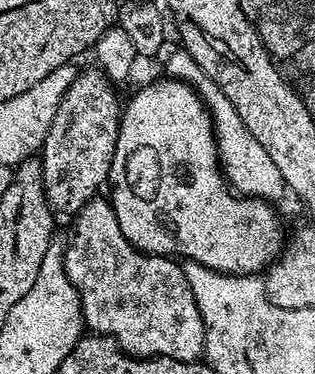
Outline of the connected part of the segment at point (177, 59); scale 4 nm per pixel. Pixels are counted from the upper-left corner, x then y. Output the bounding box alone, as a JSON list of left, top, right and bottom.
[164,51,287,202]

